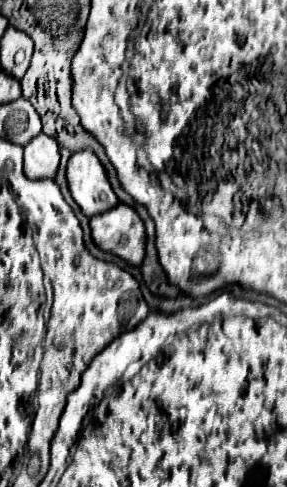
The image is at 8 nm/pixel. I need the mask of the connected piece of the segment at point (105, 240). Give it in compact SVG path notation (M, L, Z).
M119 204L91 218L91 236L101 250L139 266L145 258L145 226L133 206Z

